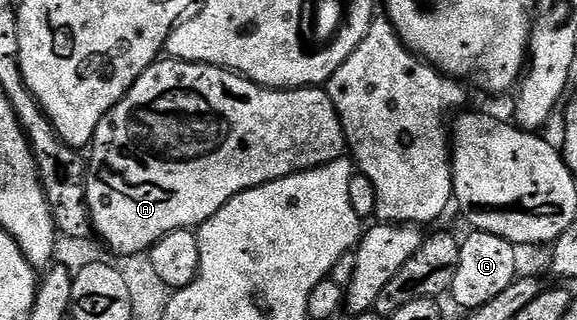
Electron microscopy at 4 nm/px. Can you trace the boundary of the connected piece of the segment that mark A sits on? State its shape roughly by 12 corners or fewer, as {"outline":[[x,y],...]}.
{"outline":[[165,57],[99,121],[115,254],[342,158],[328,90]]}

